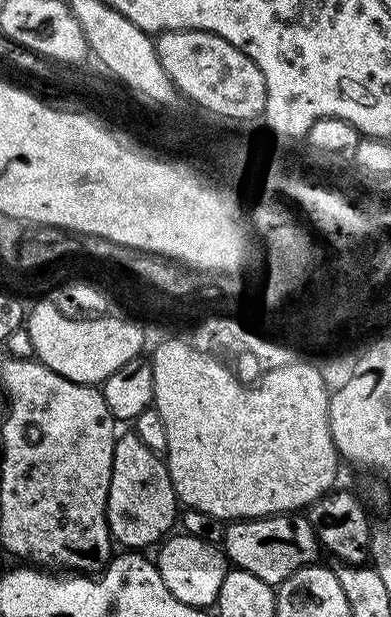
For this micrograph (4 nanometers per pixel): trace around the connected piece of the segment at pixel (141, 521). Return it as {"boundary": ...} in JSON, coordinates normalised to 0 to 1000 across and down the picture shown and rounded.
{"boundary":[[[340,699],[304,707],[286,731],[286,776],[276,789],[276,815],[271,817],[271,840],[281,856],[281,869],[294,878],[312,882],[322,893],[373,893],[381,883],[402,885],[448,856],[460,838],[460,814],[450,796],[440,789],[435,765],[422,746],[407,736],[381,728],[366,713]]]}

